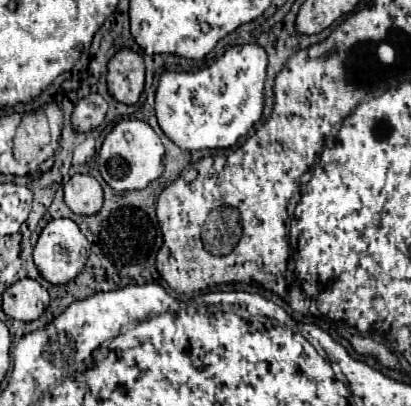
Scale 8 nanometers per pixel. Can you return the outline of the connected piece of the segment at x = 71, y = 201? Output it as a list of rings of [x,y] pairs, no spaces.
[[[75,174],[65,184],[65,204],[79,216],[97,214],[103,206],[103,188],[89,174]]]

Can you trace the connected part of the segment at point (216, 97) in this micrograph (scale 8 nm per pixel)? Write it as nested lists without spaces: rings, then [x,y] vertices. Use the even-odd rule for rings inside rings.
[[[233,46],[217,62],[193,74],[163,72],[155,92],[155,114],[165,136],[183,150],[231,148],[263,112],[267,54],[261,46]]]

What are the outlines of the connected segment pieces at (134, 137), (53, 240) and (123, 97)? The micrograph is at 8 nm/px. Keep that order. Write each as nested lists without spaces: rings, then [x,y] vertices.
[[[123,120],[103,140],[99,152],[99,170],[103,180],[117,192],[143,190],[163,174],[163,158],[165,158],[165,148],[161,144],[161,138],[147,122]]]
[[[57,218],[57,220],[51,220],[39,234],[39,240],[33,248],[33,258],[35,258],[35,266],[41,272],[41,276],[53,286],[61,286],[77,278],[77,274],[85,268],[85,262],[89,256],[87,252],[89,252],[89,242],[81,234],[79,226],[73,220]]]
[[[119,50],[109,60],[107,72],[109,94],[117,102],[135,104],[143,92],[143,84],[145,84],[143,58],[133,50]]]

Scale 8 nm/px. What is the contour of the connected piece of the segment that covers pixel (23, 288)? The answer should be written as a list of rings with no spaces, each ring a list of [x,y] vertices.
[[[23,278],[3,292],[3,312],[21,322],[37,320],[49,306],[47,290],[31,278]]]

